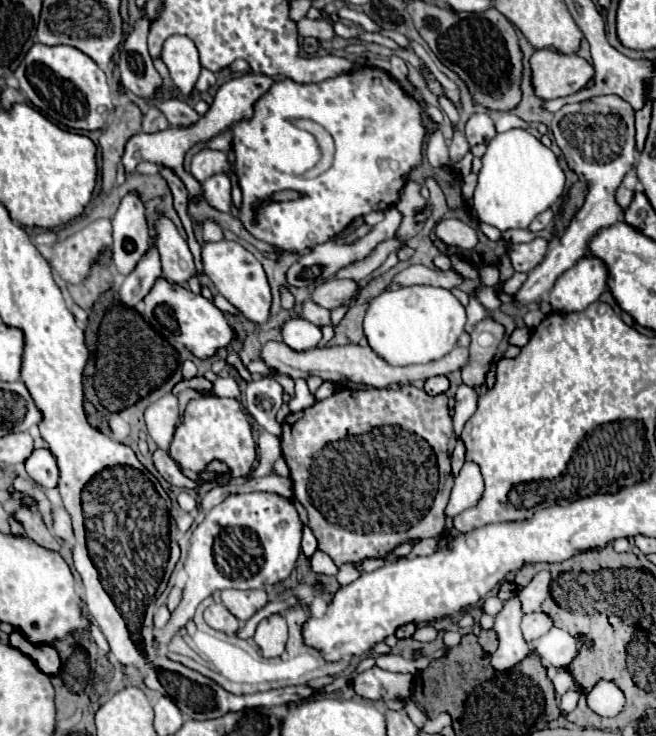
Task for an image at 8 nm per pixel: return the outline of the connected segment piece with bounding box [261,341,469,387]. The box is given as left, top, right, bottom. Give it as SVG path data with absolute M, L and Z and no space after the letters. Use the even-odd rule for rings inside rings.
M267 341L265 345L261 345L261 361L265 361L267 365L279 369L283 375L289 375L293 379L297 377L311 377L317 375L325 381L333 381L333 383L355 383L355 385L367 385L367 387L389 387L393 383L413 383L413 381L425 381L429 377L435 375L447 375L451 371L457 371L461 367L465 367L469 357L469 351L465 347L455 347L449 355L445 355L439 361L431 361L425 365L407 365L407 367L393 367L389 363L385 363L381 357L377 357L369 347L359 347L359 345L343 345L343 347L321 347L321 349L307 349L307 351L295 351L289 349L285 343L277 343L277 341Z

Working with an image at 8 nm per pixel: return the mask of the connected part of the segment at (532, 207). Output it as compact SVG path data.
M509 129L497 133L487 145L473 201L481 223L493 225L499 231L527 229L539 213L561 197L563 189L565 173L555 153L527 129Z

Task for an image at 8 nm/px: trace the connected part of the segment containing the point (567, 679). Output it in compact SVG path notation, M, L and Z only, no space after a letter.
M560 672L553 679L553 685L557 695L563 695L567 690L573 689L574 679L569 672Z

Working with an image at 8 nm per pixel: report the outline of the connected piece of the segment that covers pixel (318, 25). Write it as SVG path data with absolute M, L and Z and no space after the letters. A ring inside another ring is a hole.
M303 17L301 21L297 21L297 29L299 29L299 35L301 37L315 37L319 41L321 39L323 41L329 41L335 35L331 23L327 23L325 19L309 19L309 17Z

